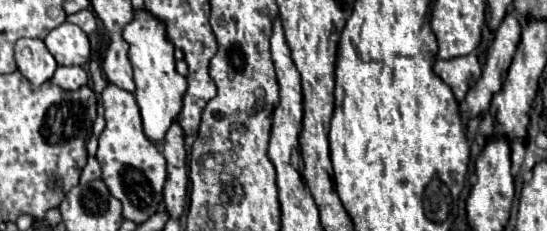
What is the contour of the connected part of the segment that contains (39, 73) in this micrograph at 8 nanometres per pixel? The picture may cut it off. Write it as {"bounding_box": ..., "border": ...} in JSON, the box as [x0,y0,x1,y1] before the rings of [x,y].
{"bounding_box":[16,38,58,86],"border":[[[24,38],[16,42],[16,64],[18,70],[34,84],[40,86],[54,76],[58,68],[54,56],[48,52],[46,44],[38,38]]]}

